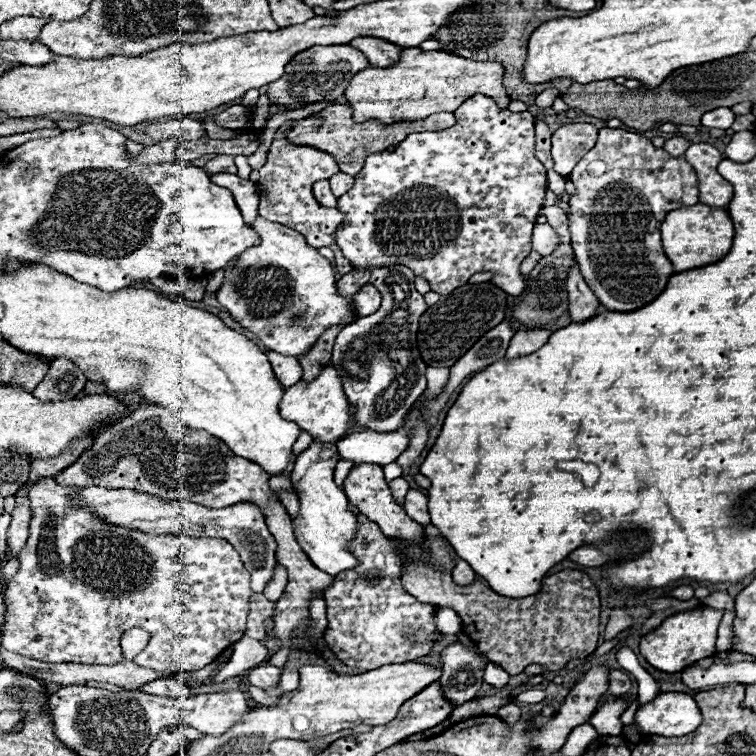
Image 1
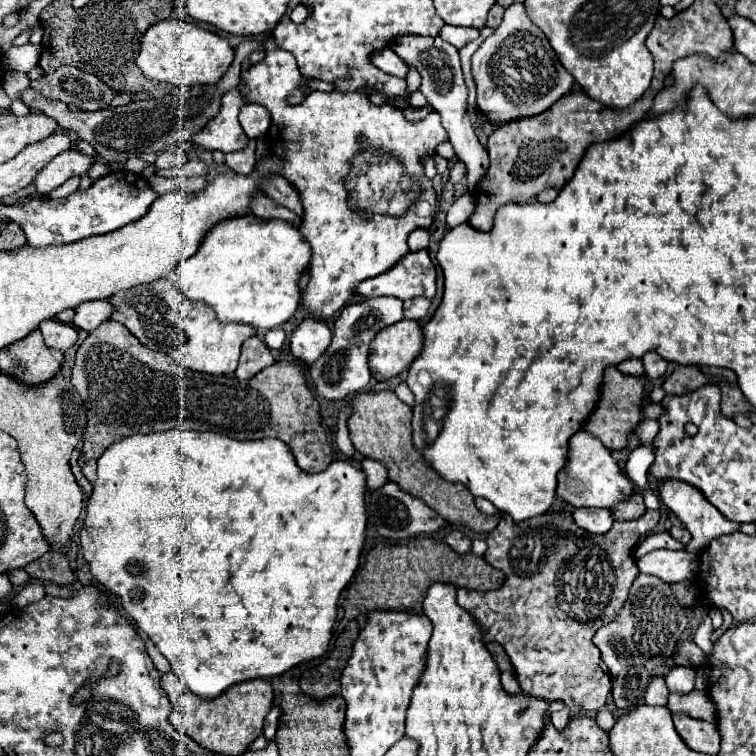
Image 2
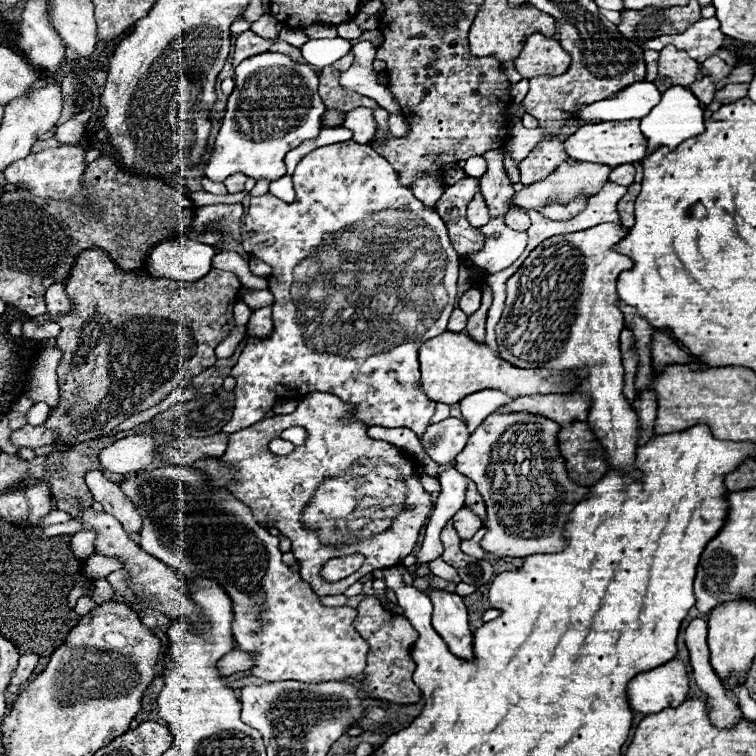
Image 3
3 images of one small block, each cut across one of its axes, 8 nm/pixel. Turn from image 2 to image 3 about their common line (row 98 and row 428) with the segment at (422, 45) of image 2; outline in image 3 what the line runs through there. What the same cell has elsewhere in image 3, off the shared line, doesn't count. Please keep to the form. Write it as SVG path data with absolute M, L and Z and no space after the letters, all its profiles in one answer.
M446 418L426 428L422 436L422 446L434 462L438 462L440 466L446 466L454 462L458 452L462 452L468 438L470 438L470 432L462 420Z

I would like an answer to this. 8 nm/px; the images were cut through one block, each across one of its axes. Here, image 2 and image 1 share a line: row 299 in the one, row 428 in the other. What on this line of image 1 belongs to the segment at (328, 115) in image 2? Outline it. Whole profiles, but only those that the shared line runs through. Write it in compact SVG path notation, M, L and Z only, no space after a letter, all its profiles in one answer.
M324 368L314 382L298 382L290 386L284 392L284 398L280 402L280 414L282 418L296 422L302 430L312 434L314 442L336 442L344 432L352 428L352 408L350 402L346 400L346 394L342 390L340 378L334 368Z

